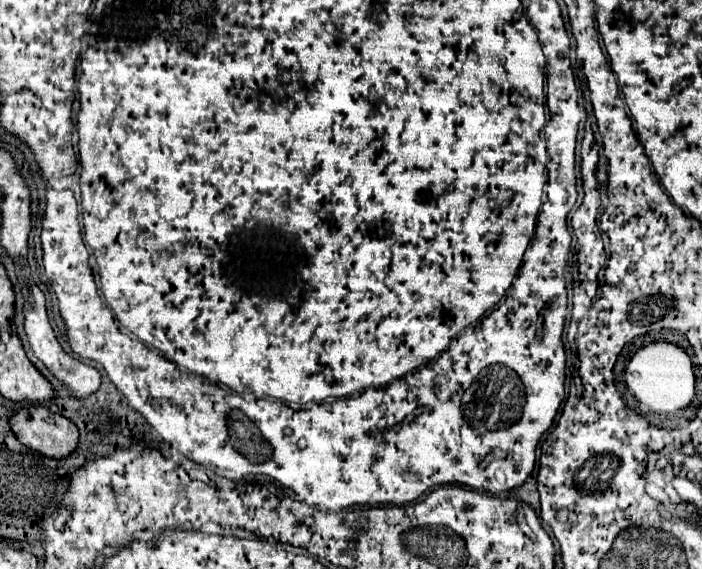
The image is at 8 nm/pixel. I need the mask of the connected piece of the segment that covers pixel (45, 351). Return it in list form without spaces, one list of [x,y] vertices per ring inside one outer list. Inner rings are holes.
[[[26,303],[26,305],[24,305],[24,315],[26,315],[24,329],[26,329],[26,335],[28,335],[28,341],[30,341],[30,345],[32,345],[34,355],[36,355],[64,385],[70,387],[72,395],[74,395],[74,397],[88,397],[90,393],[98,391],[98,387],[100,387],[100,373],[98,373],[94,367],[82,363],[82,361],[76,361],[72,355],[68,355],[68,353],[62,349],[60,341],[56,339],[56,333],[54,333],[54,329],[52,329],[52,325],[50,325],[50,319],[48,319],[48,313],[46,313],[46,303]]]

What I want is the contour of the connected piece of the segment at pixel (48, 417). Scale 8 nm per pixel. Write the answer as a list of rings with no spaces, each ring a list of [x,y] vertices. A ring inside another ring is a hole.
[[[24,407],[18,409],[10,419],[16,437],[32,451],[46,457],[64,459],[74,453],[78,445],[78,427],[46,407]]]

